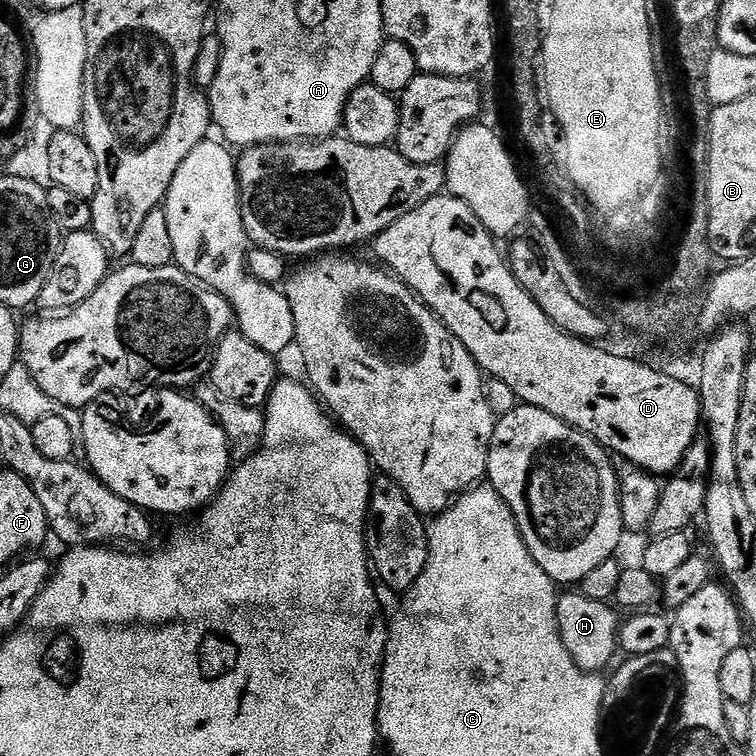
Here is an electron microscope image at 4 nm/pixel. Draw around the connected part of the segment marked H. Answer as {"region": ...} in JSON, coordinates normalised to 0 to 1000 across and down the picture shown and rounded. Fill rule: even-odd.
{"region":[[[767,780],[747,783],[751,784],[747,788],[745,784],[735,795],[735,821],[741,829],[743,849],[754,870],[759,870],[759,876],[771,889],[798,890],[798,884],[817,868],[821,811],[808,798],[787,795],[786,791],[772,788]]]}

